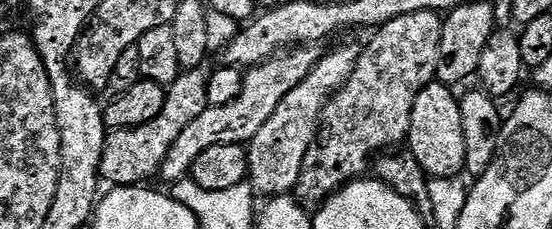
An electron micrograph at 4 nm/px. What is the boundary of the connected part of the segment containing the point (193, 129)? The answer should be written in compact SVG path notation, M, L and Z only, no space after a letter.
M301 43L296 47L286 48L280 53L274 53L261 64L252 66L245 73L243 91L239 99L226 105L210 105L203 111L203 115L187 123L175 147L171 147L167 159L161 164L160 180L163 179L166 183L186 180L190 176L195 159L199 159L199 155L203 155L207 147L217 147L223 143L232 145L248 143L259 131L259 127L263 127L263 123L271 119L275 107L283 103L283 95L287 95L294 87L299 87L299 83L303 83L303 79L311 75L311 71L323 56L322 50L317 49L320 48L316 44Z

